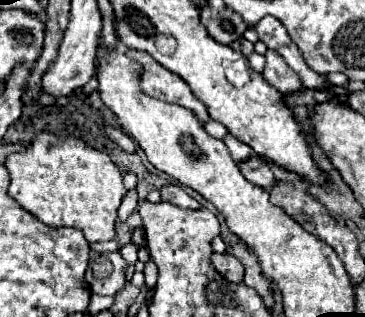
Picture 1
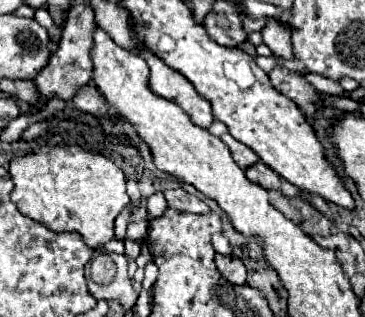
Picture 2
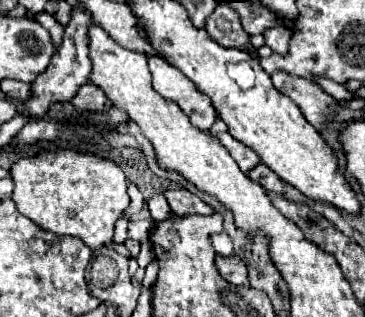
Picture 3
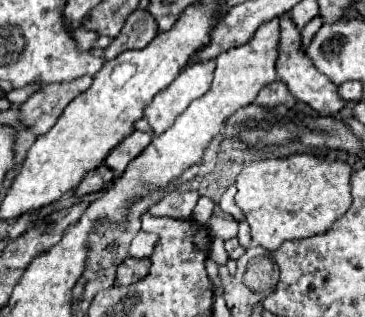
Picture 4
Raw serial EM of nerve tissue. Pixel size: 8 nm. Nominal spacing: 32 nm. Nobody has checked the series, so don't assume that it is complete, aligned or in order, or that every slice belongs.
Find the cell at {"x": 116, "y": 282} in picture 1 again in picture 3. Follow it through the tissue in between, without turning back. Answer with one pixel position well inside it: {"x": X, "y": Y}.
{"x": 124, "y": 295}

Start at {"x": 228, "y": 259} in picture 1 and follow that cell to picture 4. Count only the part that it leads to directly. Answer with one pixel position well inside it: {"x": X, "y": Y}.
{"x": 131, "y": 271}

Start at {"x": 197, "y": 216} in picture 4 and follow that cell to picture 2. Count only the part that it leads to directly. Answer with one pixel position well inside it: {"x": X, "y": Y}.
{"x": 157, "y": 206}

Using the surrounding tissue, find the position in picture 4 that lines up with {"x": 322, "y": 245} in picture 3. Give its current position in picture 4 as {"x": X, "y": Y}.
{"x": 42, "y": 245}

